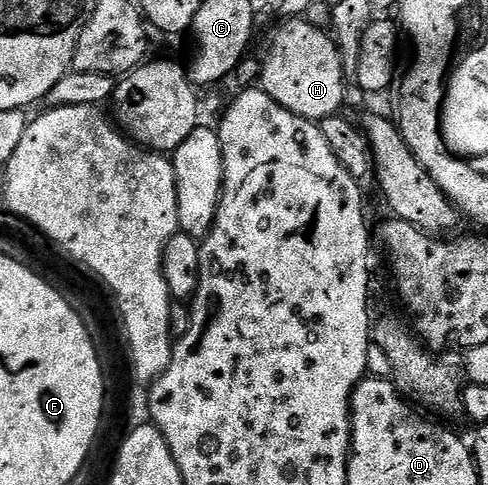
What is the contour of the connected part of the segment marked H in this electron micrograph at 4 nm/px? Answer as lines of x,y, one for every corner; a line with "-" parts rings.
287,17
274,34
266,59
261,59
260,89
276,104
288,108
301,118
321,120
339,113
346,98
346,82
342,79
344,67
338,44
329,33
305,22
305,17

